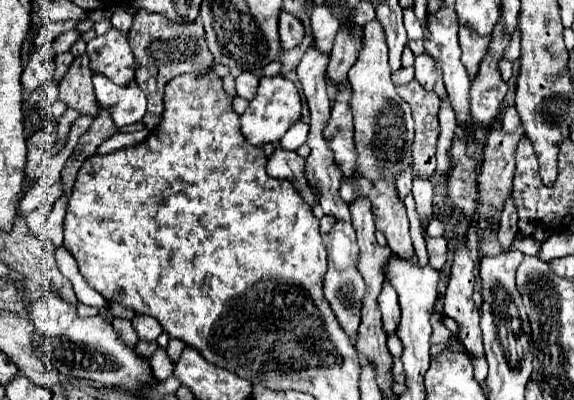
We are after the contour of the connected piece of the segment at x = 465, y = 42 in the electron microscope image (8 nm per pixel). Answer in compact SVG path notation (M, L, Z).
M461 27L459 29L459 45L463 49L461 61L463 61L463 65L465 65L465 69L467 69L467 73L469 73L471 79L479 71L479 63L481 63L481 59L487 53L489 41L491 41L491 35L479 37L479 33L475 33L469 27Z

